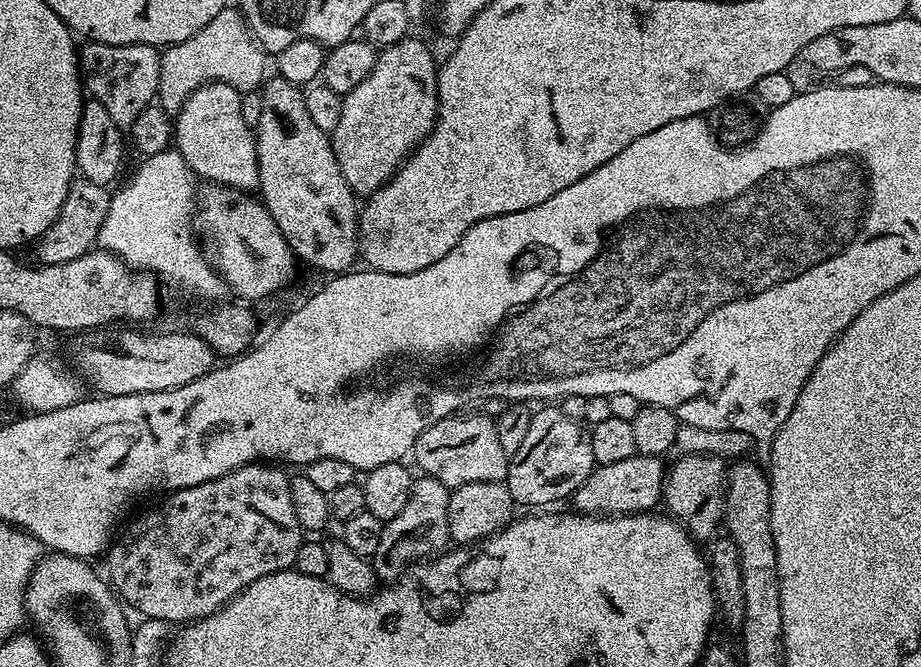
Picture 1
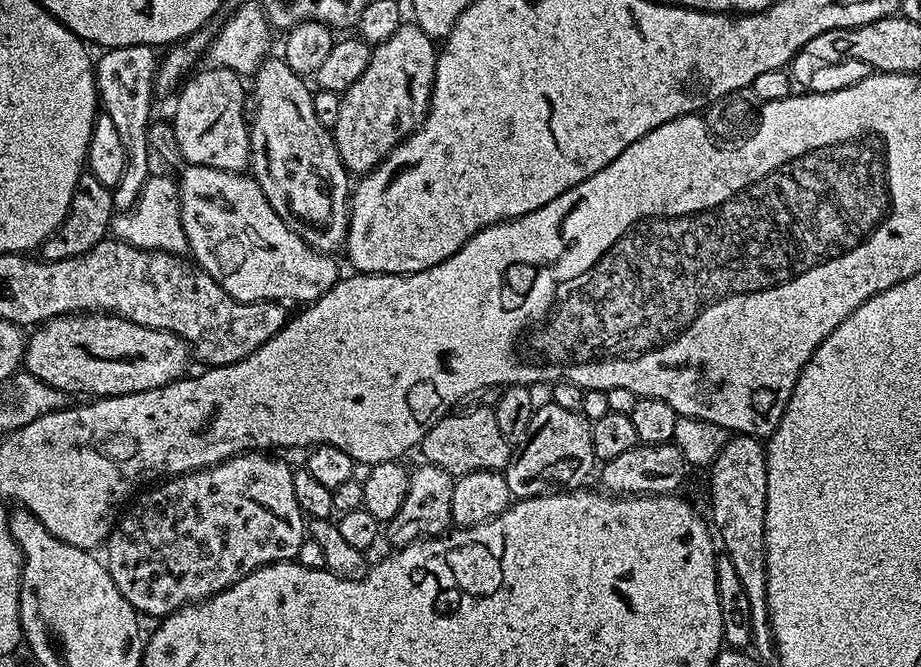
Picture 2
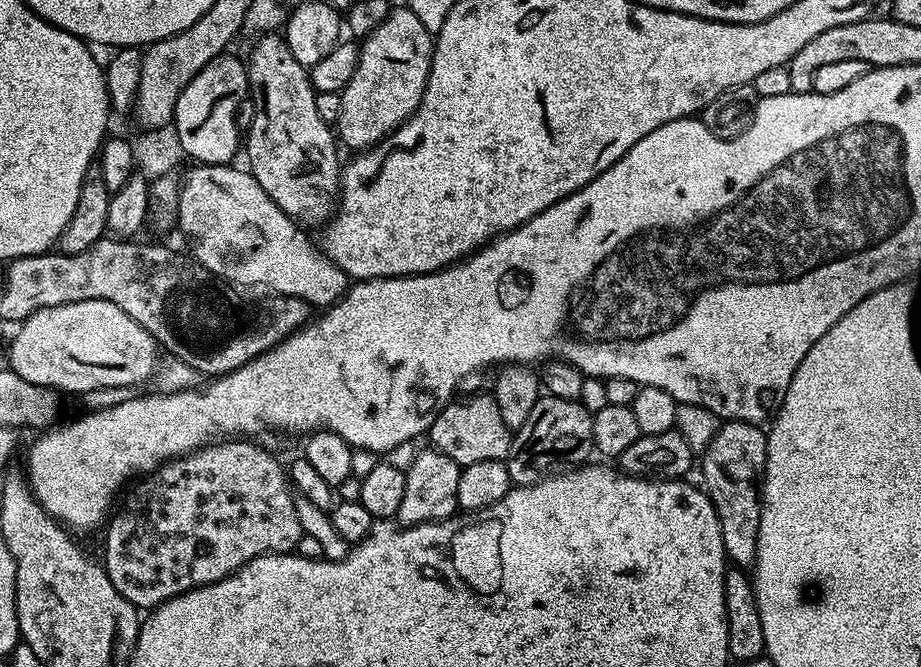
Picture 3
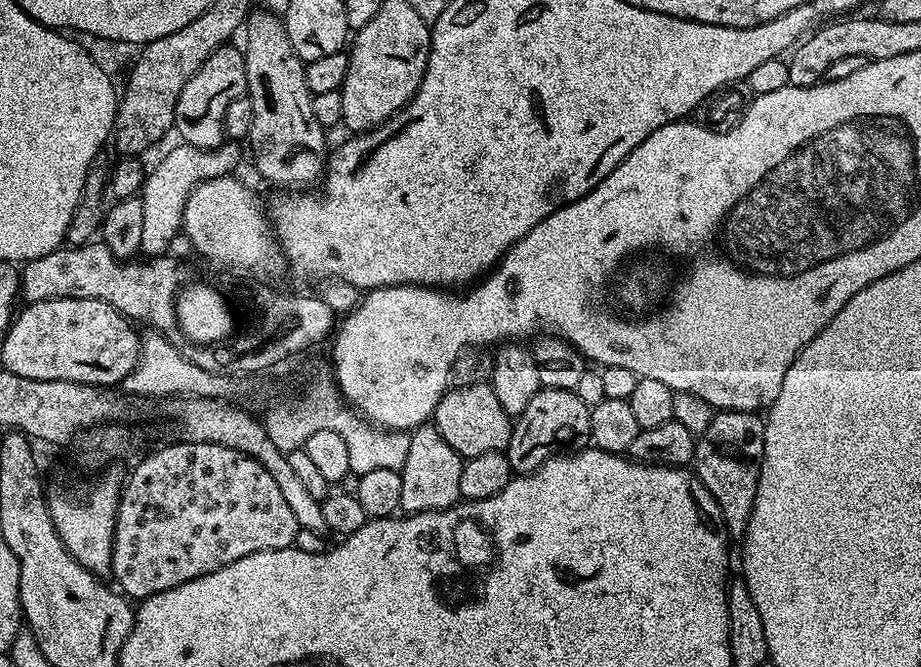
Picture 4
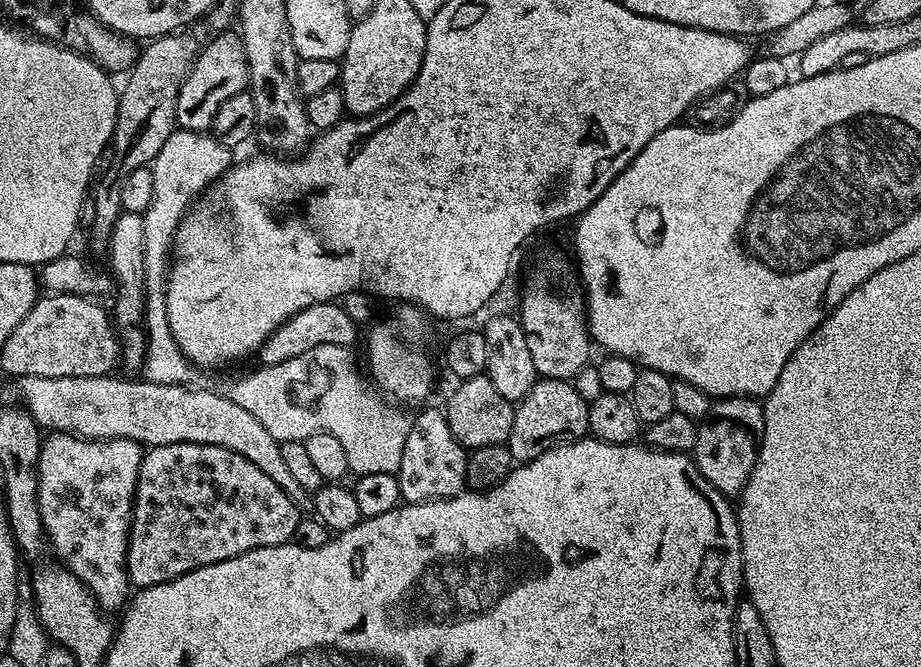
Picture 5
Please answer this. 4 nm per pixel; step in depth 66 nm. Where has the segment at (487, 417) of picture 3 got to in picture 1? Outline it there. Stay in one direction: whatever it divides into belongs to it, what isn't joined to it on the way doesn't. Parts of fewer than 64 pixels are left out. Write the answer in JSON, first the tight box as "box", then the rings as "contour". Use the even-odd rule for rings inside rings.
{"box":[411,414,509,489],"contour":[[[453,414],[430,426],[416,440],[411,455],[425,476],[433,476],[448,489],[466,486],[468,482],[504,482],[508,479],[509,456],[498,442],[495,419],[484,416]]]}

